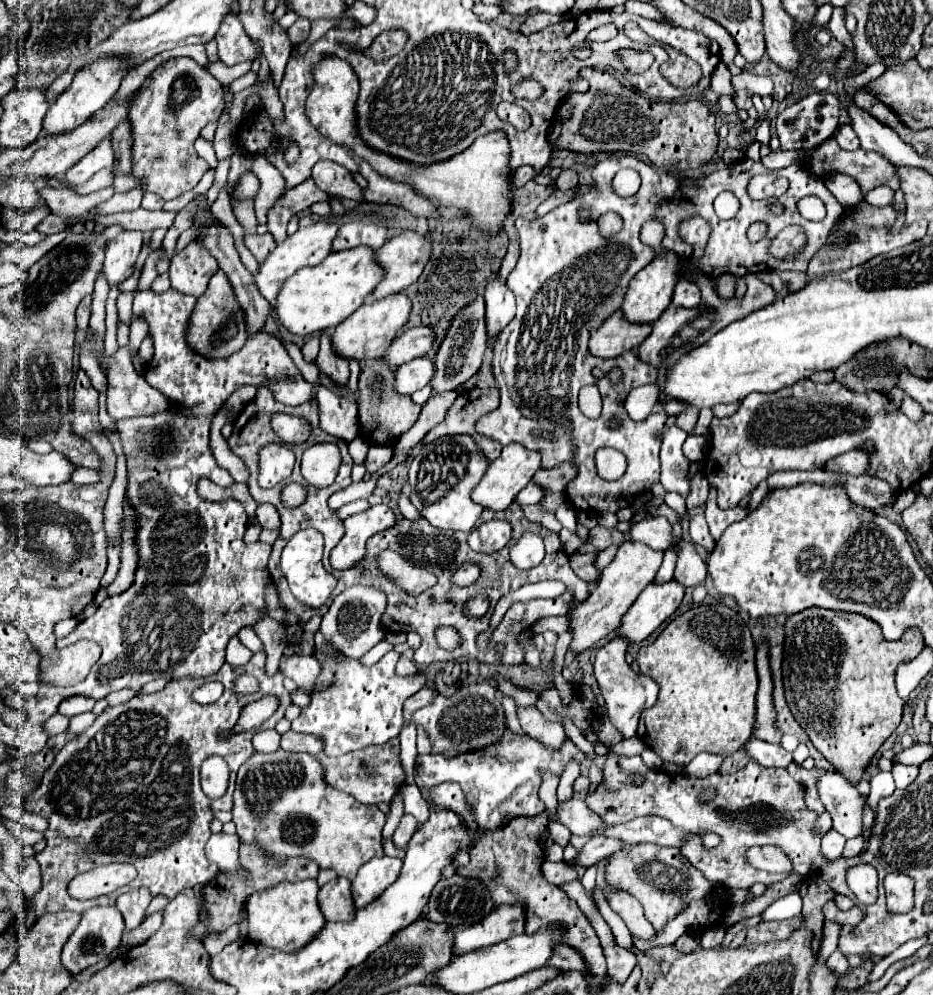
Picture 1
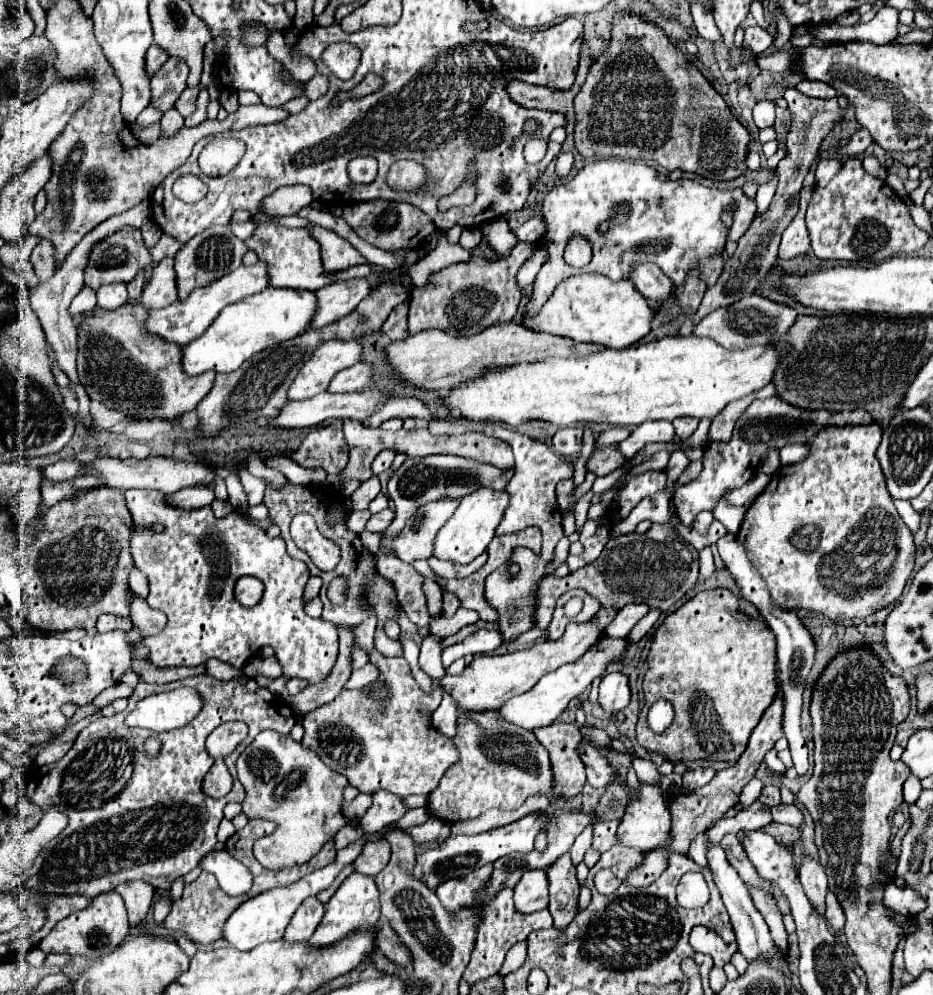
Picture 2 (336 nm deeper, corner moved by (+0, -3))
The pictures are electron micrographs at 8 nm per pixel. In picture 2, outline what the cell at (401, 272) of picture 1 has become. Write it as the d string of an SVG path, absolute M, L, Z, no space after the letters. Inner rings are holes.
M346 280L346 282L334 282L326 288L320 288L316 292L318 296L318 312L314 314L314 320L310 328L322 328L330 322L336 322L338 318L354 312L360 300L364 300L370 294L372 286L368 280Z

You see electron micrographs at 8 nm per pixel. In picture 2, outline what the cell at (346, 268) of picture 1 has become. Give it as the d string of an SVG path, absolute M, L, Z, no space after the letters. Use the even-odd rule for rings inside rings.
M268 286L254 296L246 296L244 300L228 304L218 314L214 324L210 324L210 328L206 328L202 336L198 336L198 340L186 344L182 348L182 368L188 376L198 376L208 370L222 374L234 372L242 366L244 360L258 354L260 350L300 336L304 330L308 330L314 312L314 292Z

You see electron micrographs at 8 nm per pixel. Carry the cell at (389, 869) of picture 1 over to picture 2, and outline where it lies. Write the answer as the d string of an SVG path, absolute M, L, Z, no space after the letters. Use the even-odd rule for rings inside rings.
M350 874L342 882L342 886L336 890L336 894L330 898L330 902L326 904L326 914L324 914L322 922L318 924L316 932L312 934L308 946L310 948L332 946L338 940L354 934L358 930L376 928L378 918L380 918L380 898L378 898L378 888L374 884L374 878L364 876L364 874Z

